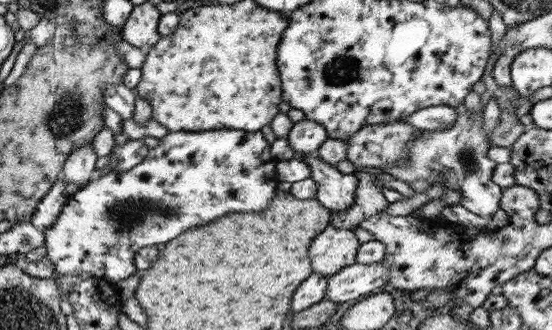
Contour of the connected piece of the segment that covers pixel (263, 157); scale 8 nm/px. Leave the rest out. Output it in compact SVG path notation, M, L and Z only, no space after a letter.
M219 129L219 130L205 130L201 132L169 132L167 136L160 139L160 143L153 149L149 149L148 155L137 166L131 168L127 172L108 172L105 176L91 180L89 184L83 186L81 190L77 190L69 202L63 206L61 214L57 217L57 222L51 225L44 232L44 246L47 250L46 258L54 264L54 273L52 278L55 280L58 276L67 276L67 274L83 274L89 272L93 277L104 277L112 283L116 283L124 278L129 278L131 274L135 274L139 268L134 263L135 256L141 248L147 246L156 246L158 244L165 244L173 238L177 238L181 232L187 232L193 226L201 226L205 222L213 222L213 218L225 216L229 212L261 212L269 206L271 198L279 191L279 180L276 172L276 163L272 155L271 145L261 131L245 132L241 130Z

